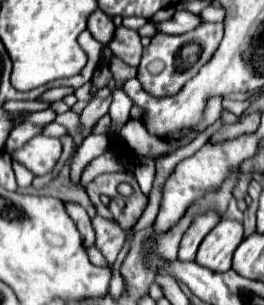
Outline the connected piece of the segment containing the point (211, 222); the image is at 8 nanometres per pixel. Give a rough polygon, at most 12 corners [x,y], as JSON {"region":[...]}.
{"region":[[208,213],[196,217],[184,233],[178,259],[194,261],[200,241],[220,221]]}

